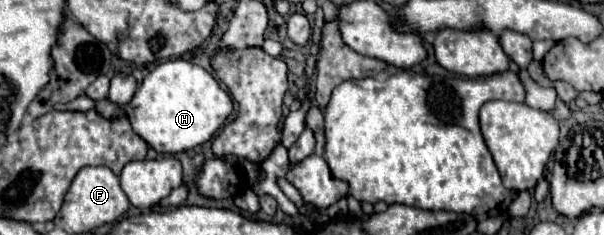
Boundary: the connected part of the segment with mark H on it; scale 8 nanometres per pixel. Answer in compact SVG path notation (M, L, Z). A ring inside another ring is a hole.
M173 59L159 63L139 85L133 99L127 105L111 105L101 109L107 119L127 117L133 131L145 139L157 153L181 153L193 149L213 137L213 133L227 121L233 111L231 97L203 67L185 59Z

